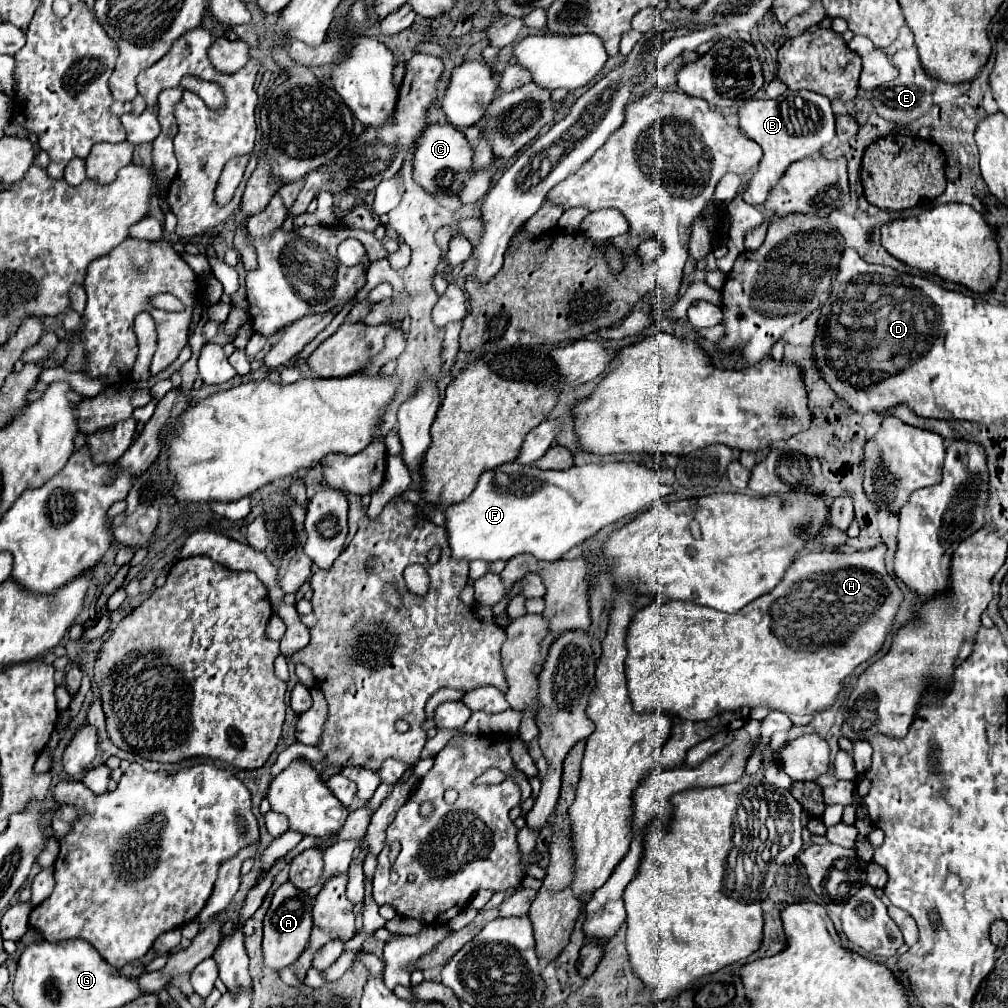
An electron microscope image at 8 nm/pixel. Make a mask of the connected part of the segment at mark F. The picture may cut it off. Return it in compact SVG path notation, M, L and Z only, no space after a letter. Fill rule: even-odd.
M517 462L497 466L485 472L469 498L459 504L447 506L447 536L455 558L465 560L511 560L517 554L533 554L539 560L559 560L559 556L573 546L581 544L603 526L613 524L625 516L637 514L657 500L673 494L675 490L667 486L659 472L641 466L637 462L603 462L603 464L583 464L571 466L569 470L539 470L535 466L521 466Z

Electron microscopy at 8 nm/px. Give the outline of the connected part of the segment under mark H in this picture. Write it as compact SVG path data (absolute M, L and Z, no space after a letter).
M877 546L867 552L849 552L849 554L845 554L845 552L843 554L837 554L837 552L809 552L809 554L805 552L803 554L801 552L791 562L791 566L785 570L785 576L775 586L775 590L755 598L753 602L749 602L745 608L741 608L735 614L723 614L719 610L699 606L693 602L685 602L685 600L671 600L665 604L653 601L651 605L641 608L631 618L629 634L625 638L625 646L627 646L625 676L629 682L629 698L631 698L631 702L635 702L635 710L639 714L667 712L667 714L679 716L683 720L709 720L725 710L741 710L745 706L749 706L749 708L767 706L771 710L779 710L779 712L787 712L787 714L811 714L811 712L829 708L841 690L843 678L847 678L855 670L855 666L869 660L873 654L877 654L881 650L885 636L891 632L897 608L903 600L903 594L897 588L897 580L889 578L887 570L885 570L883 558L885 558L885 546Z

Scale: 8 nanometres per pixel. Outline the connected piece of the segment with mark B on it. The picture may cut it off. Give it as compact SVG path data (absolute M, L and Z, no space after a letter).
M785 90L779 98L773 100L749 100L739 108L737 116L739 128L763 148L763 158L743 192L743 200L751 206L761 206L767 200L771 186L779 182L789 164L819 152L819 148L835 136L835 116L829 98L807 90Z

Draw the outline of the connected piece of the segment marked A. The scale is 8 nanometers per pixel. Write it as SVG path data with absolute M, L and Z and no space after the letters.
M285 882L275 892L273 902L265 916L265 930L263 930L263 956L269 968L281 970L285 966L291 966L303 954L303 950L309 944L309 934L313 928L311 906L313 906L313 898L307 892L295 890L291 882Z

